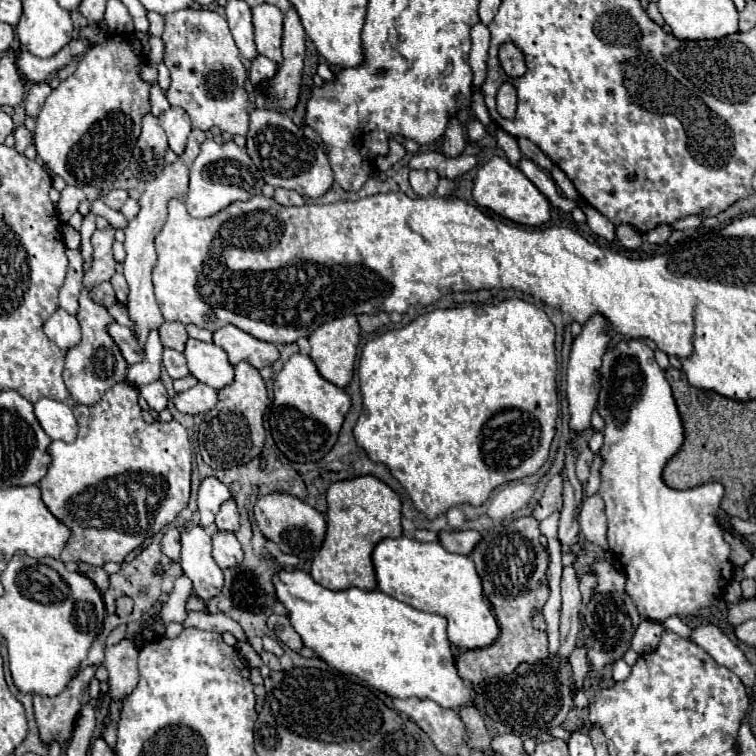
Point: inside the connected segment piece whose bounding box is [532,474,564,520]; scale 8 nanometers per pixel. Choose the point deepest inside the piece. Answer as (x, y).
(551, 502)

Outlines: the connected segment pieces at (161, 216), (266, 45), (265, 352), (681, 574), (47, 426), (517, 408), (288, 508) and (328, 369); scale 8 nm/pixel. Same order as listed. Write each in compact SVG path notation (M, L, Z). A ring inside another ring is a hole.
M192 130L188 136L188 144L184 154L174 162L168 164L164 168L164 172L160 176L156 176L154 182L148 182L144 186L144 192L140 196L140 212L136 218L132 218L126 226L126 240L124 240L124 250L126 250L126 260L124 260L124 276L128 280L128 298L126 298L126 310L130 320L134 322L134 336L138 338L138 344L144 348L146 338L152 330L156 330L160 326L160 322L164 322L160 308L156 304L154 298L154 288L152 288L152 268L156 264L156 250L154 250L154 238L160 232L160 226L164 226L166 216L168 216L168 200L172 198L184 198L188 192L188 174L190 174L190 166L196 160L202 142L206 140L206 134L202 130Z
M260 4L252 8L254 18L254 40L258 52L276 64L282 64L282 22L284 14L272 4Z
M230 324L222 326L220 330L214 332L214 344L226 350L232 364L238 364L244 360L244 362L256 366L258 370L264 366L272 366L272 362L276 362L280 358L276 344L258 340L258 338L250 336L248 332L240 330L236 326L230 326Z
M620 340L614 348L606 350L600 366L600 396L596 410L604 420L604 446L598 450L602 458L602 484L598 494L606 502L610 548L626 572L626 594L646 620L662 622L672 614L684 620L716 620L712 612L714 602L724 594L734 576L730 544L724 540L724 512L720 508L724 486L711 482L690 490L674 490L662 480L664 466L684 442L684 424L666 376L656 364L654 352L642 340Z
M42 398L34 404L34 412L36 418L40 420L40 426L52 440L64 440L64 442L76 440L78 424L68 404L52 398Z
M510 298L500 304L466 304L450 310L432 310L418 316L404 328L388 330L370 340L360 356L360 388L364 396L364 408L354 426L354 438L360 448L366 450L372 462L382 462L388 466L392 476L404 486L414 502L414 508L426 514L428 520L444 514L448 508L458 504L480 506L488 500L494 488L532 476L548 458L548 450L554 438L556 416L558 416L558 396L556 396L556 352L554 352L554 324L544 310L528 304L520 298Z
M268 494L264 498L258 498L254 504L254 518L260 532L268 540L272 540L282 552L296 554L302 562L312 560L322 548L326 536L326 520L316 508L302 502L300 498L294 498L290 494Z
M342 316L322 324L312 332L310 358L316 362L324 378L344 388L350 382L350 376L354 374L358 344L360 344L358 318Z

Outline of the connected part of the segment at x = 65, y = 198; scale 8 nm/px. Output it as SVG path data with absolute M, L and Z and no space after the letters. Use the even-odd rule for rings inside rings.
M66 186L66 188L62 190L60 202L56 204L62 222L68 222L70 216L78 210L78 204L84 202L84 200L86 200L86 196L84 196L84 192L82 192L80 188L76 188L76 186Z

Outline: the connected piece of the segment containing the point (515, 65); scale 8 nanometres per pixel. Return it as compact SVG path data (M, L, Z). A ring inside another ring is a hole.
M504 44L500 48L500 62L502 68L508 76L518 78L526 72L526 64L524 64L524 54L514 46L514 44Z

